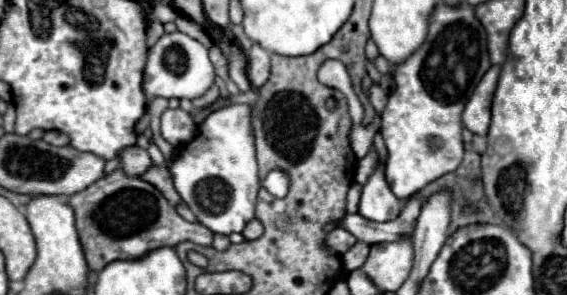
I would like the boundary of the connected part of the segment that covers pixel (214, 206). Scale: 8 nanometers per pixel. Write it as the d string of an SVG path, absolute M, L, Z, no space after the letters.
M231 104L219 110L213 110L195 132L195 138L187 142L177 156L169 162L169 172L179 192L181 200L195 214L197 222L207 226L215 234L233 234L241 232L249 220L255 218L255 200L261 182L257 178L257 162L255 162L255 136L251 126L251 106L249 104Z

